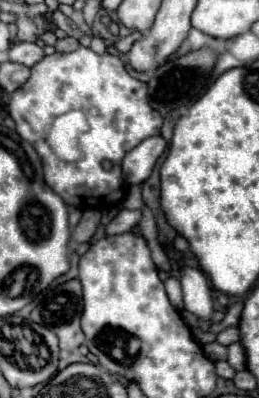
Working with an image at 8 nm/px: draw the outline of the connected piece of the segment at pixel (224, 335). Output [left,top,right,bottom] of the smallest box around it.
[218,326,240,346]

